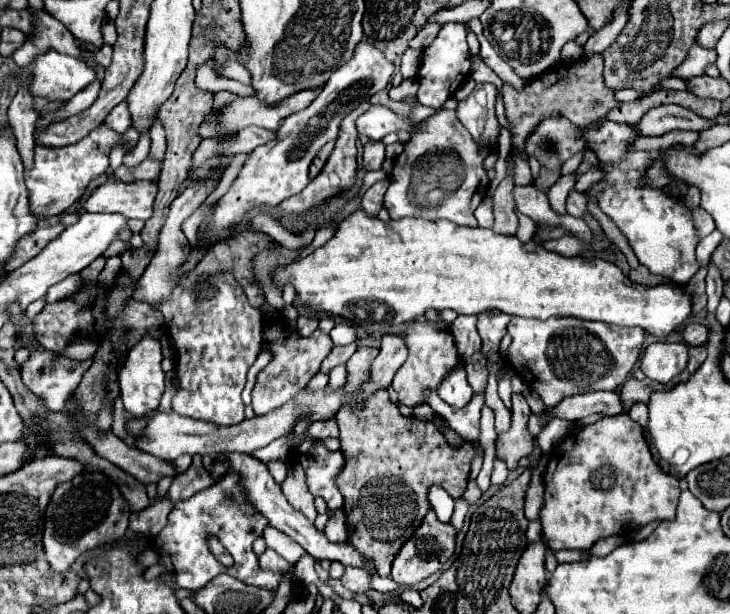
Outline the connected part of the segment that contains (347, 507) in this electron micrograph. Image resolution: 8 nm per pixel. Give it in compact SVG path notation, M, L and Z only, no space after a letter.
M380 390L380 394L376 394L376 398L372 398L372 402L368 402L364 410L340 410L340 414L336 414L336 422L340 428L342 454L346 458L346 464L336 482L344 496L344 512L348 518L346 526L350 542L356 546L356 550L368 554L376 562L380 576L390 576L392 560L396 558L398 550L416 532L416 528L430 512L430 486L442 486L454 500L460 498L468 484L470 462L476 452L482 452L482 448L472 446L468 442L464 442L458 448L450 446L432 422L422 422L414 416L402 416L398 412L398 406L390 402L386 390Z

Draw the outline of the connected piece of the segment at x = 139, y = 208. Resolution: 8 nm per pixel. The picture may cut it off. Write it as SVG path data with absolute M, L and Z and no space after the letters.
M138 180L132 184L106 182L84 202L88 212L118 212L126 218L148 220L158 192L158 180Z

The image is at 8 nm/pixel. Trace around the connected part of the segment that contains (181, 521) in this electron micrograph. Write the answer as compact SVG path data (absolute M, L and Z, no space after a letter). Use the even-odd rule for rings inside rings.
M228 474L218 484L194 494L190 500L176 502L174 510L168 516L168 524L156 536L154 544L158 552L170 554L180 588L194 592L204 588L218 574L230 574L250 586L278 590L280 582L286 576L262 570L258 564L258 556L252 550L252 542L262 536L262 530L266 526L268 526L268 520L246 498L246 492L242 490L242 484L240 484L240 476ZM210 536L216 536L224 544L224 548L232 554L234 558L232 566L224 566L214 558L208 546Z

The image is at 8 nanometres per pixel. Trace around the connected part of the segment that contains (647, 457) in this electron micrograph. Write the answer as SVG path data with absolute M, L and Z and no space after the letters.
M628 414L604 416L598 422L574 430L556 448L544 474L544 506L540 510L542 536L548 540L550 550L590 550L600 538L626 534L632 522L632 530L652 520L672 520L676 514L676 502L680 496L678 478L664 474L654 462L644 438L644 428Z

